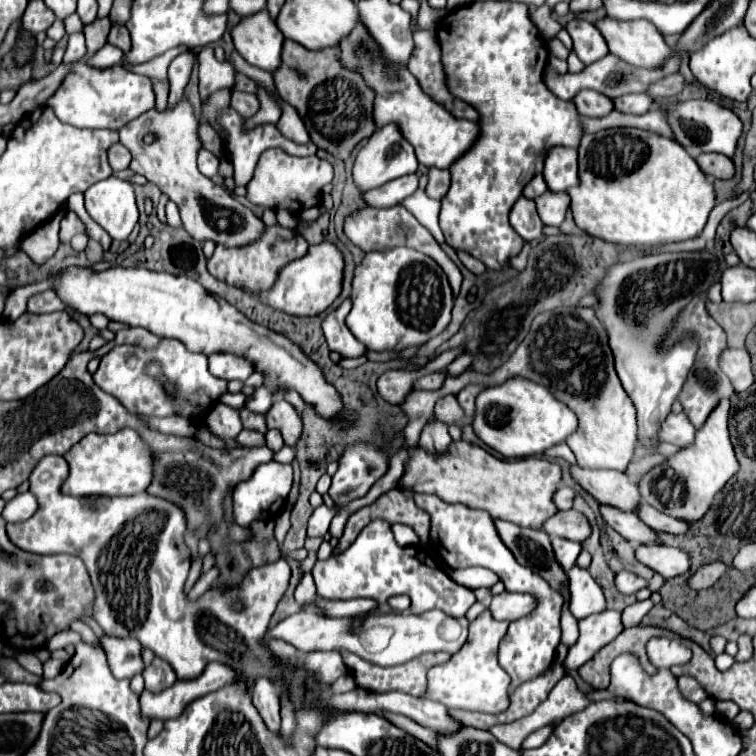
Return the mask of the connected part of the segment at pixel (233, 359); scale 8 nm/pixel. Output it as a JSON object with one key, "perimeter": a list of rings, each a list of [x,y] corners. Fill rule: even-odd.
{"perimeter":[[[213,352],[209,354],[209,372],[227,382],[229,380],[245,382],[255,372],[255,364],[231,352]]]}

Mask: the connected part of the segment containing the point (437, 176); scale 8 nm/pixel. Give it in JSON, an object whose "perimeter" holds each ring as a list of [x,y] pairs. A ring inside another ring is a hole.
{"perimeter":[[[433,168],[433,170],[429,172],[427,194],[429,194],[431,198],[441,200],[441,198],[447,194],[449,186],[451,186],[451,174],[449,174],[449,170],[435,170],[435,168]]]}

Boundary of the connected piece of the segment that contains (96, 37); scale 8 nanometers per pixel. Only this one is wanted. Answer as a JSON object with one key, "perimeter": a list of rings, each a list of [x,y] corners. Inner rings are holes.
{"perimeter":[[[99,18],[93,24],[85,26],[85,38],[87,38],[87,54],[81,58],[81,64],[87,64],[91,58],[91,50],[101,50],[101,46],[107,44],[107,36],[111,30],[109,18]]]}

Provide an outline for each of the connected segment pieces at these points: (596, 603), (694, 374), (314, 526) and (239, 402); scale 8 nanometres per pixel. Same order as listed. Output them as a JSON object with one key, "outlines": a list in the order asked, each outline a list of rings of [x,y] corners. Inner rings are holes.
{"outlines":[[[[577,564],[569,570],[571,576],[571,614],[577,620],[583,620],[591,614],[605,610],[605,596],[601,586],[593,580],[589,570],[579,568]]],[[[695,296],[695,304],[691,304],[691,308],[687,308],[687,312],[683,312],[683,328],[687,328],[687,332],[695,332],[695,336],[699,336],[699,356],[695,358],[695,364],[687,376],[679,402],[683,404],[683,410],[689,416],[691,424],[695,424],[695,428],[701,428],[707,422],[709,414],[717,408],[717,404],[723,398],[731,398],[735,394],[729,378],[719,368],[719,356],[727,348],[727,336],[725,336],[723,328],[705,310],[703,296]]],[[[321,504],[319,508],[315,508],[313,516],[309,518],[307,536],[325,536],[325,534],[327,534],[327,528],[329,528],[329,524],[331,524],[331,520],[333,520],[333,516],[335,516],[341,508],[343,508],[343,506],[339,506],[339,504],[335,504],[333,508],[329,508],[329,506],[325,506],[325,504]]],[[[227,392],[227,394],[223,394],[221,396],[221,402],[223,404],[227,404],[227,406],[231,406],[231,408],[241,408],[243,404],[245,404],[245,400],[247,400],[247,396],[245,394],[231,394],[231,392]]]]}

